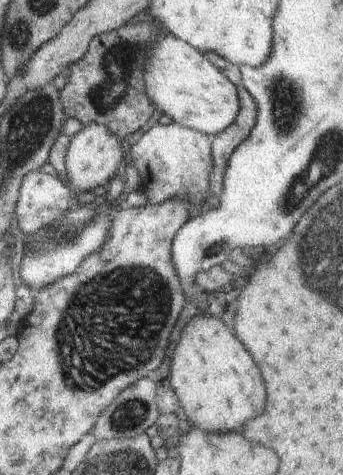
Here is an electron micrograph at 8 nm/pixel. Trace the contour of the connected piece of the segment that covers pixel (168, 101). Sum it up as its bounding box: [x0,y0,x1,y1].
[144,33,240,136]

